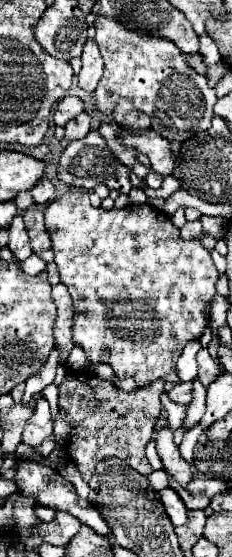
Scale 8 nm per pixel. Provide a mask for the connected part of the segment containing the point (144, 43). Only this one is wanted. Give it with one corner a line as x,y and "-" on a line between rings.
98,16
94,22
96,28
96,44
100,46
102,58
104,58
104,76
98,84
98,88
94,90
94,98
96,98
96,110
100,114
110,116
118,104
120,98
128,98
138,110
146,112
154,122
152,128
164,136
166,140
178,140
184,142
186,138
204,132
210,128
210,120
214,116
212,108
216,104
216,94
214,90
208,86
206,76
200,76
192,66
188,66
186,56
178,50
178,46
172,40
166,38
156,38
144,32
136,32
126,28
126,24
122,26
122,20
118,18
110,18
110,16

